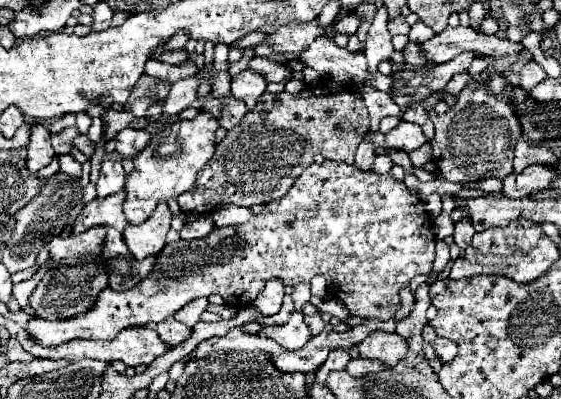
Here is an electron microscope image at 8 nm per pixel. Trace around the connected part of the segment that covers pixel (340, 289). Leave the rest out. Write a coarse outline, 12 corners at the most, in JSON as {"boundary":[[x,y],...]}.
{"boundary":[[311,164],[247,224],[163,248],[133,290],[33,316],[43,346],[111,340],[267,280],[327,278],[389,320],[435,260],[391,174]]}

